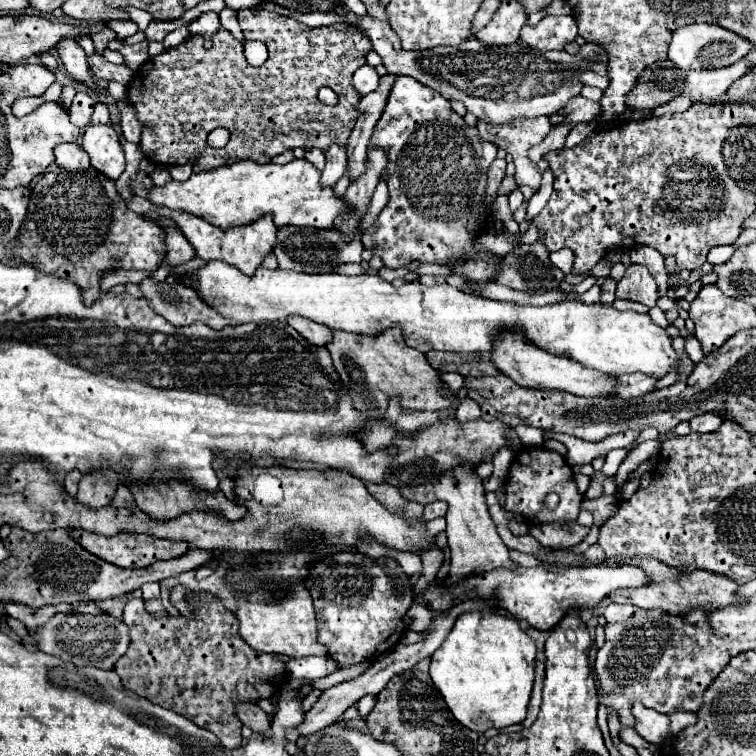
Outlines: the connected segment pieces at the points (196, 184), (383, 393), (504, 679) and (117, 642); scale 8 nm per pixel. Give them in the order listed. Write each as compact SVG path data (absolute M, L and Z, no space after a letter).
M292 159L286 165L240 161L228 167L194 173L188 181L170 181L164 187L154 187L148 199L154 205L192 213L220 229L248 225L264 215L272 215L276 227L316 227L334 229L338 217L352 215L352 207L344 197L334 193L334 187L320 183L320 171L306 159Z
M398 325L380 331L378 335L358 335L358 333L346 333L346 331L336 331L332 329L332 341L328 343L328 351L332 353L332 361L336 371L340 373L344 385L350 389L350 395L354 399L354 405L358 411L370 411L370 409L380 409L380 413L388 407L388 397L400 397L404 409L428 409L428 411L438 411L448 407L448 393L442 391L438 373L430 367L426 361L424 353L412 349L406 345L402 329Z
M470 611L456 619L446 641L432 655L430 677L438 691L442 693L456 721L460 721L464 727L476 733L484 733L490 727L502 729L508 725L522 723L522 719L526 717L526 707L534 683L534 655L536 655L534 641L524 633L524 629L514 617L504 617L490 611Z
M78 603L70 611L54 615L44 627L30 633L30 641L38 645L40 651L56 655L74 665L92 665L98 669L112 669L116 659L120 659L128 649L128 627L96 607L96 603Z

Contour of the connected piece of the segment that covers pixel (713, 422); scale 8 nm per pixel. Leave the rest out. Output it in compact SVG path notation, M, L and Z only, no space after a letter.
M704 413L698 417L692 417L690 421L690 429L692 431L700 431L700 433L710 433L710 431L718 431L722 425L722 417L716 413Z

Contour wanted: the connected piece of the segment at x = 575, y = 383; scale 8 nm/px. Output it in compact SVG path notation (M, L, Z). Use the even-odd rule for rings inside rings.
M506 331L504 335L500 335L498 339L500 343L496 343L496 351L492 351L492 359L494 365L510 379L514 379L514 383L518 383L520 387L530 387L530 389L558 389L558 391L568 391L572 395L578 397L612 397L616 395L616 377L606 375L602 371L594 371L588 367L582 367L580 363L566 359L566 357L556 357L550 355L546 351L540 351L538 347L534 347L532 343L528 343L524 339L524 335L516 333L516 331Z

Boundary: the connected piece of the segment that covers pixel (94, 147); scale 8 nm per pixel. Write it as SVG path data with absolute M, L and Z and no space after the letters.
M88 125L82 147L90 155L90 165L110 179L118 179L124 171L124 153L116 131L110 125Z

